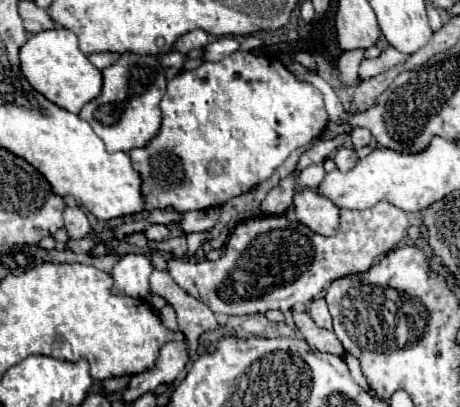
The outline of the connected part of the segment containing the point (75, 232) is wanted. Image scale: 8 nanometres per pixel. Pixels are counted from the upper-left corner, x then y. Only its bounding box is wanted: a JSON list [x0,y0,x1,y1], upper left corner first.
[65,206,91,238]

